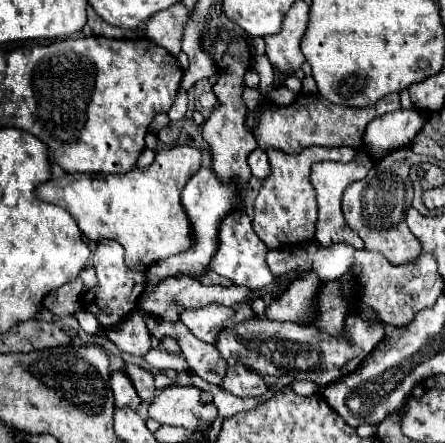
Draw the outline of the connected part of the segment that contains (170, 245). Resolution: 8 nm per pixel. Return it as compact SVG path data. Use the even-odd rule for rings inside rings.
M173 145L159 149L151 167L135 167L125 175L109 175L105 179L91 173L63 173L41 183L35 193L41 201L67 209L87 239L117 239L125 247L125 265L133 271L145 271L149 265L181 253L191 245L191 227L179 197L199 167L199 149Z

